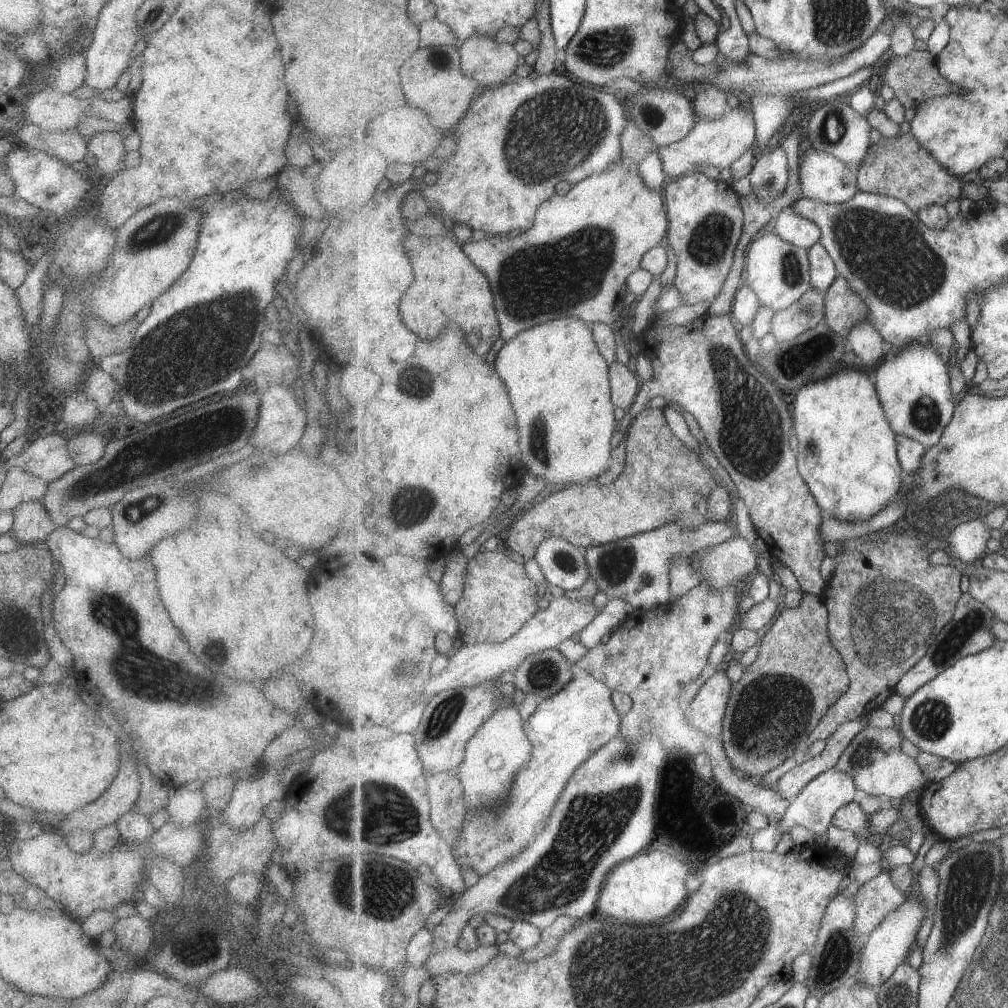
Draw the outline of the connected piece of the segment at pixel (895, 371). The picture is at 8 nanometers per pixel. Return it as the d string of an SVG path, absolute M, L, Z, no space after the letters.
M911 345L896 351L894 359L883 361L875 373L886 415L898 434L917 439L926 448L936 445L956 414L959 400L953 398L951 374L941 355L933 347L913 350Z

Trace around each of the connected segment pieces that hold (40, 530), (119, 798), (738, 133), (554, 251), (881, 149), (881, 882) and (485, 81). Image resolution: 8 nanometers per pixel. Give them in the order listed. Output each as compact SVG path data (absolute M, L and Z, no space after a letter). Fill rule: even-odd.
M39 501L19 503L11 512L13 515L13 522L9 528L8 534L15 539L18 544L44 545L48 534L56 527Z
M122 750L120 752L118 769L109 786L92 803L65 816L55 827L61 834L75 829L83 829L92 833L102 826L110 825L111 823L115 824L115 820L123 813L132 810L133 803L137 800L140 791L140 774L138 773L136 762L127 753L123 753Z
M743 99L739 106L729 108L719 120L699 119L685 138L659 148L657 153L667 182L671 182L685 175L703 173L702 167L705 166L730 167L749 149L755 148L756 138L756 120L751 106Z
M622 156L607 170L574 182L569 194L555 194L545 201L530 229L507 236L499 234L468 241L464 250L489 277L496 298L502 338L506 343L525 329L565 317L582 318L593 325L619 325L629 314L628 307L620 303L628 278L642 268L644 254L667 238L669 225L663 193L657 194L647 188L639 174L639 165Z
M910 131L902 132L898 137L881 138L872 144L868 155L856 169L861 191L903 199L917 213L924 206L945 206L962 197L964 183L961 177L952 175Z
M885 868L876 877L867 881L856 896L856 929L860 935L870 935L901 903L906 894L891 880L890 868Z
M474 37L460 48L462 69L482 88L491 89L513 79L521 64L519 51L512 44Z

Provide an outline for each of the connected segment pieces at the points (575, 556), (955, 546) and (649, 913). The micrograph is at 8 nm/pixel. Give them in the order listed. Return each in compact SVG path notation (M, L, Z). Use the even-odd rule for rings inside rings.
M566 538L544 540L537 549L535 559L546 581L565 592L580 589L589 580L585 549Z
M980 518L965 521L952 530L945 552L952 559L958 558L963 563L978 564L988 552L987 542L991 538L991 529Z
M664 850L651 854L641 852L612 870L600 894L599 915L618 922L655 922L663 916L667 918L689 898L685 885L689 874L689 864L679 862L677 858L665 854Z

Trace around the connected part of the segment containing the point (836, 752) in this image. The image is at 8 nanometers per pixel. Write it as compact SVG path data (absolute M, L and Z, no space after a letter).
M858 719L841 725L840 728L836 730L836 733L826 740L827 745L821 754L815 755L801 764L791 764L786 768L785 773L780 777L773 789L776 790L776 793L781 798L793 800L816 776L836 766L839 759L842 758L842 754L845 752L848 744L851 744L853 737L865 726L867 725Z

